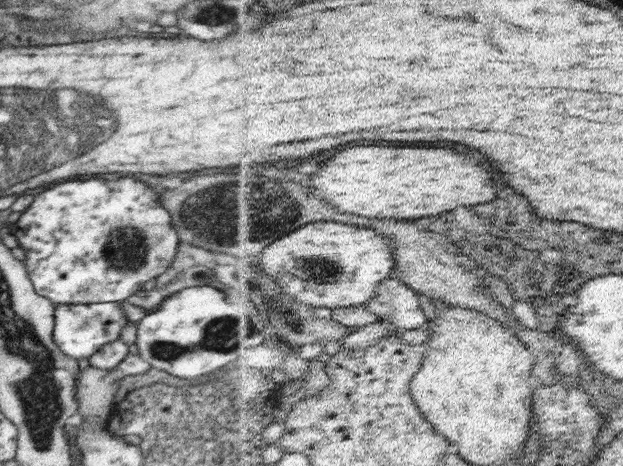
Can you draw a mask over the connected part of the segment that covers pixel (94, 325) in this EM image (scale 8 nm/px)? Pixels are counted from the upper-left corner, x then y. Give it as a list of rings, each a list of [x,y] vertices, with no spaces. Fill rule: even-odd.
[[[120,303],[56,305],[53,329],[55,344],[69,358],[77,361],[84,358],[89,359],[99,348],[119,339],[121,329],[129,323],[123,309],[119,306]]]

